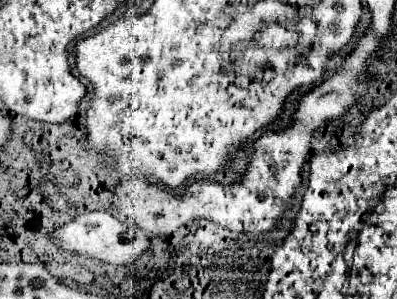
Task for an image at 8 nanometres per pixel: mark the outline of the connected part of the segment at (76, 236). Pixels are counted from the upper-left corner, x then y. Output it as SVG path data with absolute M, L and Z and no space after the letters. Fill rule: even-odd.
M108 211L82 213L72 223L58 229L58 233L54 233L54 237L56 237L58 247L62 247L66 251L96 257L96 259L108 261L112 265L128 265L128 263L136 261L148 249L148 239L142 229L128 227L126 223L114 219Z

